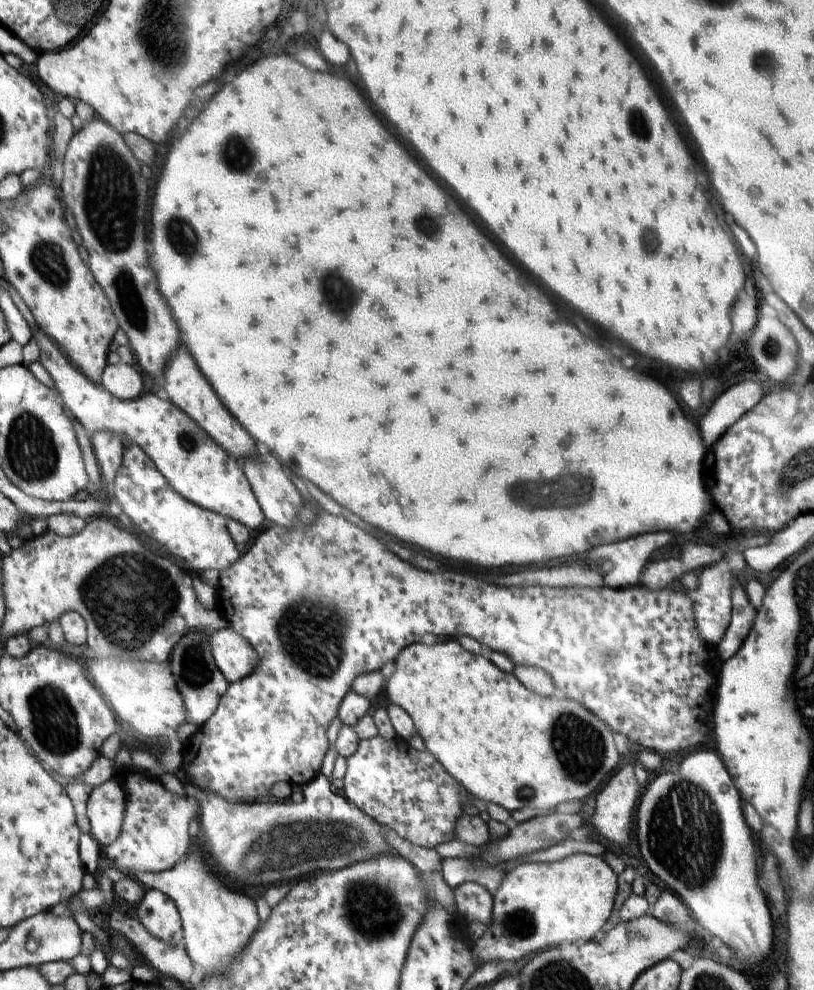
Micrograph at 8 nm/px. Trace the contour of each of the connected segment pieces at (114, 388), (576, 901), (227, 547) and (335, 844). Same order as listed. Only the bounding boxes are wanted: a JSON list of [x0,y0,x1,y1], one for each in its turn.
[[100,363,142,401],[471,853,617,969],[112,444,242,572],[175,766,392,886]]

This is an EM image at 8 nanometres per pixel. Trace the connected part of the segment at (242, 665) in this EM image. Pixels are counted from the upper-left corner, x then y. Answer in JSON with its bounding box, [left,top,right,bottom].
[208,629,258,683]

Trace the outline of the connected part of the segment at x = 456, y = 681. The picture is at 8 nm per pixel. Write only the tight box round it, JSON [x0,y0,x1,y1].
[385,641,620,813]

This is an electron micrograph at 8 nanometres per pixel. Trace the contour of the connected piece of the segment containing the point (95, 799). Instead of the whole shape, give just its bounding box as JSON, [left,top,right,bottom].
[87,780,126,846]

